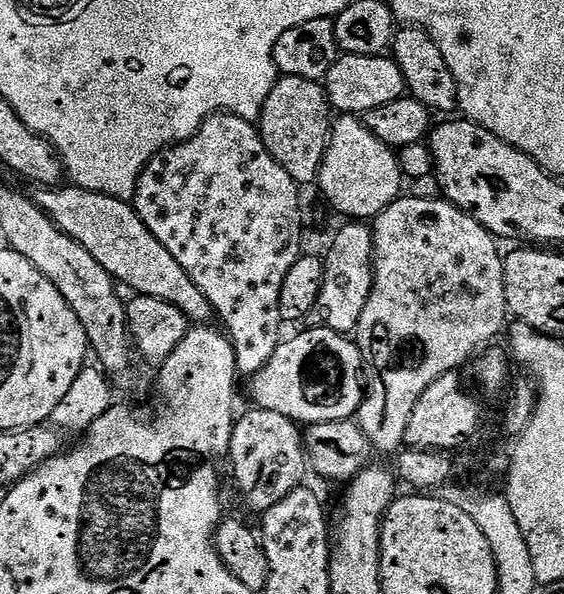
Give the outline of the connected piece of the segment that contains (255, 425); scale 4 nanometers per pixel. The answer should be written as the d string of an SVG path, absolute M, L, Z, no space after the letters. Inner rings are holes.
M250 409L246 416L234 424L228 460L234 466L234 477L242 495L255 513L272 509L272 505L284 501L288 493L303 486L302 479L308 475L308 460L304 431L280 413Z

